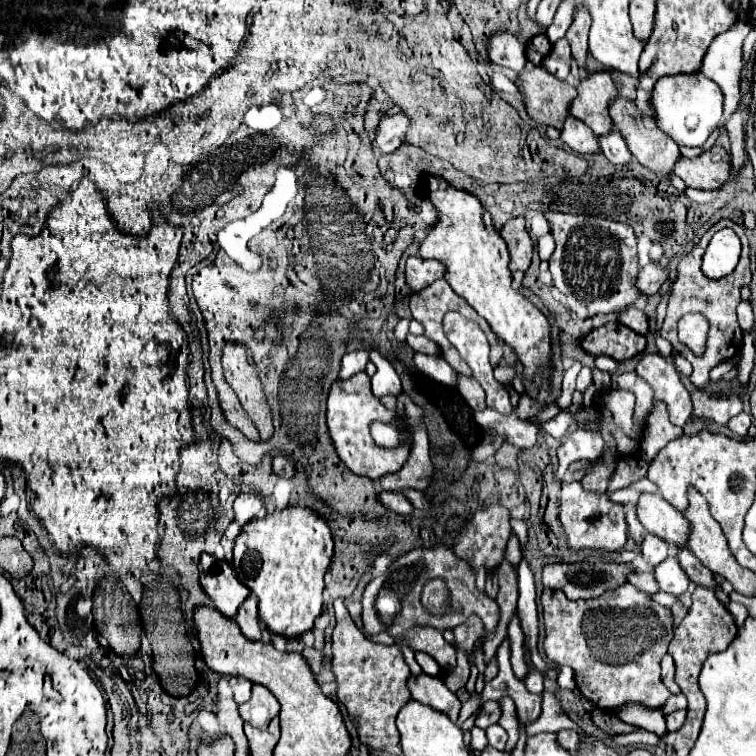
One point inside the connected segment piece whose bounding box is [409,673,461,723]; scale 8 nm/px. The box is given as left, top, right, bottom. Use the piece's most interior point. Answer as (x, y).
(428, 690)

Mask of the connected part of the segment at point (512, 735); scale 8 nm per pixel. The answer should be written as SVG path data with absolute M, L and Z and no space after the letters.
M508 696L499 699L502 709L499 724L507 731L508 741L506 743L506 752L511 752L519 739L519 720L517 718L516 709L513 700Z

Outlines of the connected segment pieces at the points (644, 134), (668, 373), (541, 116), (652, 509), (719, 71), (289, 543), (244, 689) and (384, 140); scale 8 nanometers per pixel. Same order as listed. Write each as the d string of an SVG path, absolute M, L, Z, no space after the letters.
M625 97L615 99L615 103L611 103L611 119L615 123L615 129L627 141L629 151L643 167L647 167L649 171L653 171L655 175L661 175L661 177L673 175L673 167L681 159L679 145L673 139L667 139L667 135L663 135L663 131L659 131L659 127L651 127L651 123L647 123L647 119L643 119L639 115L639 109L635 107L633 101L629 101Z
M659 353L643 355L637 363L637 375L651 385L653 405L661 401L667 407L669 421L683 427L691 417L691 399L673 361L661 357Z
M527 65L519 77L523 81L523 97L529 117L539 125L551 125L561 131L577 89L567 81L553 77L541 65Z
M643 493L637 503L637 513L639 521L649 533L679 549L687 547L691 523L681 511L675 511L675 507L671 507L659 493Z
M739 19L735 27L725 31L723 35L717 35L703 59L701 73L715 81L723 91L723 105L725 105L725 117L729 119L735 109L739 107L739 83L741 83L741 69L743 69L743 41L751 29L749 21Z
M285 507L281 511L269 511L263 519L249 521L243 531L239 533L233 549L233 567L251 587L251 591L259 599L259 617L267 625L267 629L291 639L295 635L301 635L313 627L315 617L321 613L323 605L323 577L327 573L327 567L333 557L333 539L331 531L321 515L317 515L313 509L307 507Z
M235 675L235 677L231 677L229 687L233 689L233 695L235 695L237 703L245 703L245 701L251 699L251 687L253 687L253 683L249 679L245 679L241 675Z
M397 113L397 115L381 119L381 123L377 127L379 153L393 153L403 143L409 123L411 123L411 119L407 113Z

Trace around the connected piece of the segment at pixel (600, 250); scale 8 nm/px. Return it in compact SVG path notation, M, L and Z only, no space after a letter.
M547 211L545 217L553 227L553 237L557 243L557 249L549 259L549 271L553 275L553 285L567 297L569 309L581 319L611 315L611 319L617 321L617 315L635 305L641 297L641 291L635 287L639 257L633 227L595 215L587 217Z

